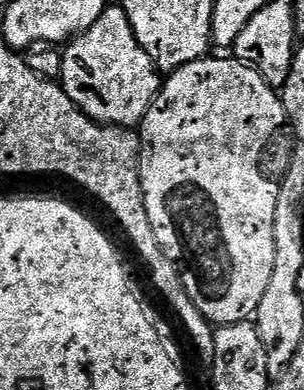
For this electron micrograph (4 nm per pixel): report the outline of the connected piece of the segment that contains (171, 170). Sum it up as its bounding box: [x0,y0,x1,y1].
[139,56,287,326]

